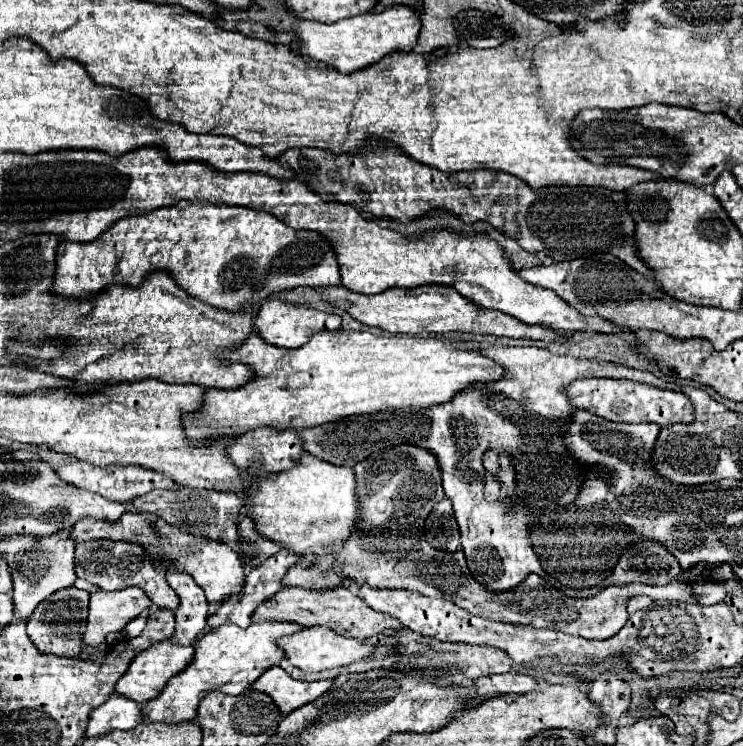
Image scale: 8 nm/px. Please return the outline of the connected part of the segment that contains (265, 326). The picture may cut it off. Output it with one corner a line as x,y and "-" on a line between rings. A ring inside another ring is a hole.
268,300
266,304
262,304
254,326
258,330
258,336
262,340
270,342
272,346
300,348
300,344
306,344
306,340
310,340
310,336
314,336
316,332
338,330
340,328
340,316
318,312
314,308
308,308
308,306
290,306
290,304
280,302
280,300

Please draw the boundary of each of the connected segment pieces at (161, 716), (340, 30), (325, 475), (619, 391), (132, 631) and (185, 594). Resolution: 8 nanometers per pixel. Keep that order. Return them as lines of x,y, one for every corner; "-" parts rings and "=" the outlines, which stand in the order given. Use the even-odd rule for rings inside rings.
254,622
248,628
238,628
234,624
224,624
222,628
212,630
210,634
204,634
198,644
194,644
194,658
192,662
162,690
160,696
154,700
148,700
142,706
144,722
164,722
164,724
178,724
178,722
190,722
196,716
198,702
212,690
224,692
224,694
242,694
258,676
262,676
270,666
276,666
282,662
284,652
276,646
276,640
298,632
298,624
290,622
=
392,6
380,14
378,12
358,14
354,18
346,18
334,24
298,20
296,34
302,42
300,44
302,56
310,56
344,74
350,74
354,70
370,66
372,62
376,64
382,56
388,56
390,52
410,52
416,44
420,28
422,28
420,12
406,6
=
304,454
302,460
298,460
298,464
292,470
254,478
246,488
246,498
250,498
250,510
246,512
246,516
254,520
258,532
262,536
268,536
268,540
272,542
280,542
282,548
290,548
290,552
294,554
306,554
314,546
342,544
350,538
356,524
358,500
356,500
356,480
352,468
326,464
324,460
318,460
310,454
=
588,378
588,380
576,380
574,384
570,384
570,388
566,388
566,394
570,396
570,404
574,404
576,410
588,410
592,414
606,416
606,420
612,420
612,422
638,422
638,424
654,422
662,428
670,424
694,422
694,406
682,392
660,390
648,384
640,384
640,382
-
632,392
634,392
634,398
632,398
=
142,612
138,618
134,618
134,620
130,620
130,622
126,624
124,632
126,632
127,638
134,638
134,636
138,636
138,634
144,630
146,618
148,618
148,612
=
168,570
166,580
180,598
180,606
176,608
176,630
172,640
182,646
192,646
206,628
208,600
204,596
204,590
186,572

